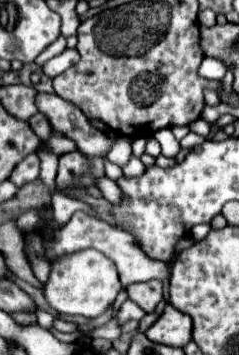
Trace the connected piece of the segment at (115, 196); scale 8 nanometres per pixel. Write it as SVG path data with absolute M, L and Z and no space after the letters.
M104 175L104 177L98 177L98 179L96 179L96 187L102 191L104 199L108 199L110 203L120 203L122 191L120 191L120 187L116 185L116 181L112 181L112 179L108 179L108 177Z

